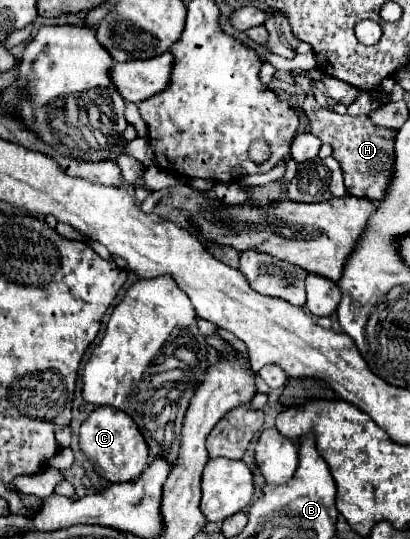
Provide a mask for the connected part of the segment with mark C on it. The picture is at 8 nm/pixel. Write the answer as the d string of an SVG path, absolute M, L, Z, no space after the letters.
M96 408L80 426L78 432L80 452L90 460L94 472L112 484L124 484L136 480L144 468L148 468L148 446L140 430L136 428L130 416L124 412L116 412L114 408Z

